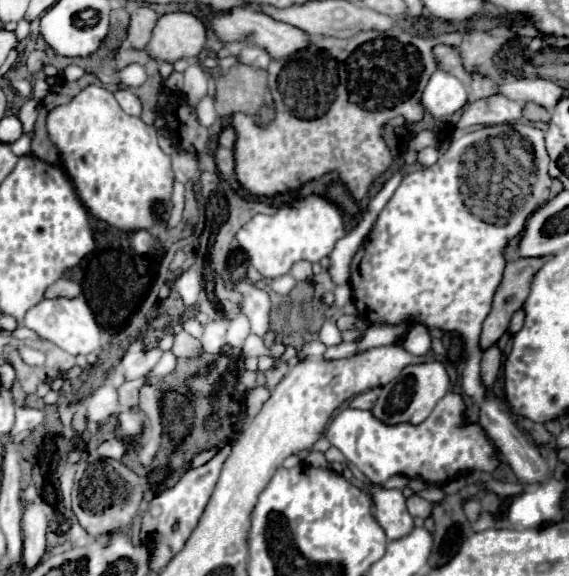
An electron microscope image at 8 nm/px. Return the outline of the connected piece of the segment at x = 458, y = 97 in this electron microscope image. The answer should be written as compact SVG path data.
M436 71L430 77L420 99L424 111L430 113L436 121L454 115L466 105L466 101L468 101L468 91L464 83L452 77L452 73L444 73L444 71Z

